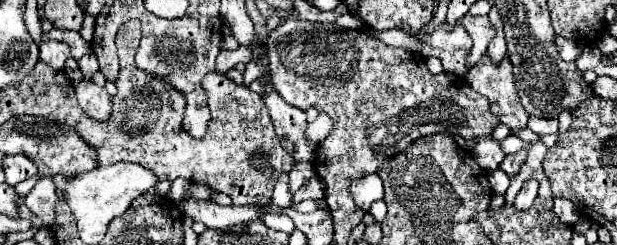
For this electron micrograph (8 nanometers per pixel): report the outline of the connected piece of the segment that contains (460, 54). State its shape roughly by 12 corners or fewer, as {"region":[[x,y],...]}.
{"region":[[441,24],[415,34],[423,56],[437,56],[445,72],[465,76],[471,36]]}

